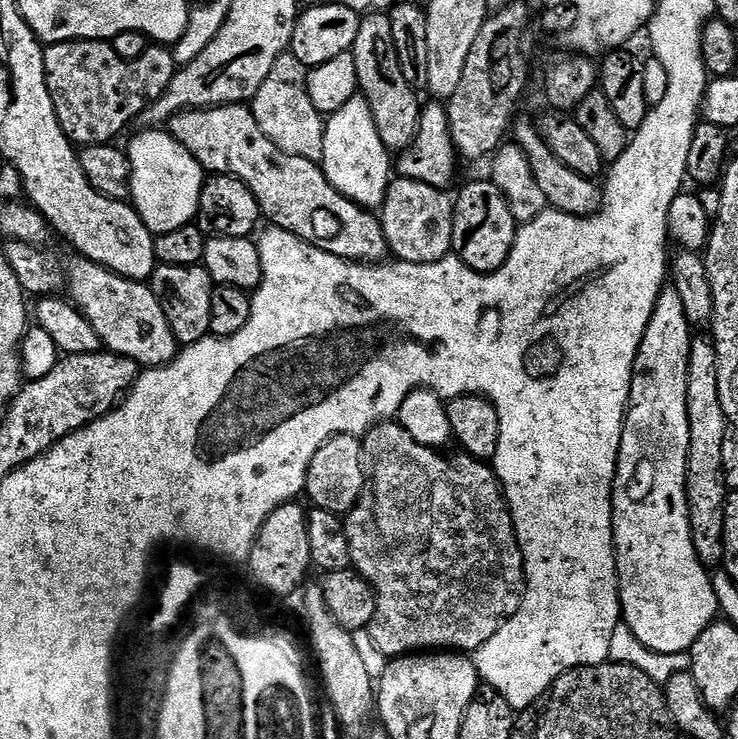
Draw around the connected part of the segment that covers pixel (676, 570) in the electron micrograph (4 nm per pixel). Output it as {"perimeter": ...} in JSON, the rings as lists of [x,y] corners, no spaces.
{"perimeter":[[[666,286],[658,294],[650,326],[642,338],[642,346],[634,362],[628,412],[624,415],[622,442],[612,487],[612,533],[616,543],[622,620],[634,638],[642,642],[642,646],[658,654],[688,652],[698,634],[702,634],[702,630],[706,630],[706,626],[721,615],[720,596],[708,577],[709,569],[694,550],[688,521],[686,470],[690,422],[686,414],[686,374],[693,339],[694,332],[686,318],[686,310],[682,310],[678,290]]]}

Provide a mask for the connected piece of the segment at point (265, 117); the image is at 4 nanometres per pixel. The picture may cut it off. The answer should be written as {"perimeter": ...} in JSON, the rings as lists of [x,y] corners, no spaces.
{"perimeter":[[[273,78],[258,90],[258,94],[250,102],[250,107],[262,134],[291,156],[307,160],[322,161],[322,142],[324,141],[324,121],[318,110],[314,110],[314,102],[310,102],[307,91],[288,80]]]}

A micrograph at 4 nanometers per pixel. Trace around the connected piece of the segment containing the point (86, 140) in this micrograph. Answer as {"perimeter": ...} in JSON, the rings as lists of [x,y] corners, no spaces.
{"perimeter":[[[69,38],[61,44],[50,44],[44,50],[44,65],[46,66],[46,82],[50,90],[50,98],[54,102],[54,110],[58,114],[58,122],[62,126],[62,130],[76,146],[87,146],[90,144],[111,144],[117,138],[116,135],[127,126],[131,120],[135,121],[146,111],[150,105],[155,102],[166,89],[170,86],[170,82],[176,77],[178,65],[171,51],[164,46],[149,46],[142,54],[142,58],[137,60],[123,60],[118,58],[118,54],[114,54],[111,43],[105,42],[100,38]]]}

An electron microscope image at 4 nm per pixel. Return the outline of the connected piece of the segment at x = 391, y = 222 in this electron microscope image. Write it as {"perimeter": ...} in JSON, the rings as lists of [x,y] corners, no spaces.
{"perimeter":[[[396,178],[389,183],[378,215],[388,251],[397,261],[405,264],[433,264],[452,252],[454,200],[448,195],[443,188],[435,188],[417,180]]]}

